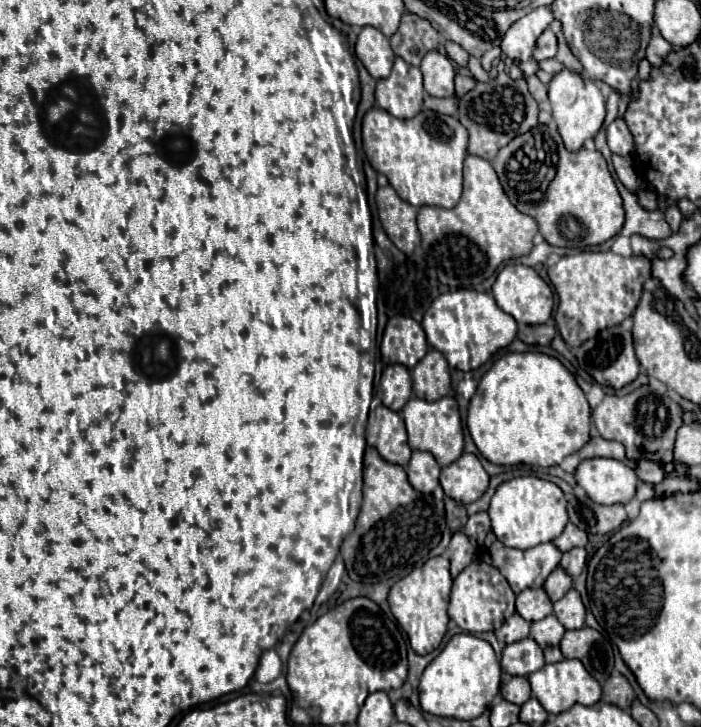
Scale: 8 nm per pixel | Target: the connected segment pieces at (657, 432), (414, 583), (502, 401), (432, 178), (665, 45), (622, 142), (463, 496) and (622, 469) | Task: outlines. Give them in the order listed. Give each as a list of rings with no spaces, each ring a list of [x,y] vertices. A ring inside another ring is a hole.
[[[652,379],[648,385],[624,397],[606,395],[604,401],[594,409],[592,419],[604,439],[620,441],[626,447],[626,457],[632,463],[636,463],[640,457],[648,457],[660,465],[674,461],[672,451],[676,431],[682,425],[682,409],[678,405],[678,397],[660,381]]]
[[[432,557],[428,559],[422,567],[414,569],[410,575],[404,579],[396,581],[390,589],[388,595],[388,605],[406,631],[410,645],[414,653],[418,655],[428,655],[434,649],[440,647],[444,635],[446,635],[446,625],[448,625],[448,601],[450,601],[450,589],[452,589],[452,577],[448,571],[448,559],[446,557]]]
[[[508,353],[494,361],[492,369],[482,377],[476,395],[470,399],[468,431],[484,459],[494,465],[560,465],[564,457],[578,453],[590,441],[590,405],[578,387],[574,375],[554,357],[544,353]]]
[[[370,109],[364,115],[362,121],[362,139],[364,139],[364,153],[370,161],[370,165],[388,177],[388,183],[394,187],[400,199],[408,201],[414,207],[444,207],[452,209],[460,197],[463,190],[463,163],[466,159],[466,147],[468,147],[468,131],[460,125],[456,117],[450,115],[440,115],[434,111],[420,111],[412,119],[396,119],[384,109]]]
[[[654,31],[648,51],[646,51],[646,59],[656,69],[656,65],[660,65],[660,61],[664,61],[664,53],[672,53],[672,45],[658,31]]]
[[[616,119],[606,133],[608,133],[608,147],[612,153],[618,153],[626,159],[630,159],[636,153],[636,141],[632,141],[632,133],[628,133],[628,125],[624,125],[622,119]]]
[[[464,453],[458,461],[442,469],[440,485],[444,493],[458,503],[474,503],[488,489],[488,473],[476,455]]]
[[[606,457],[582,461],[576,469],[576,481],[586,495],[600,505],[626,505],[638,489],[634,469],[622,461]]]

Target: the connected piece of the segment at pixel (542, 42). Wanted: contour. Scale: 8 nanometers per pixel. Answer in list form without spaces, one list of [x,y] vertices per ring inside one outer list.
[[[546,29],[546,31],[538,37],[538,41],[536,41],[534,57],[536,57],[538,61],[544,61],[544,59],[556,57],[556,53],[558,53],[558,37],[556,37],[556,33],[554,33],[552,29]]]

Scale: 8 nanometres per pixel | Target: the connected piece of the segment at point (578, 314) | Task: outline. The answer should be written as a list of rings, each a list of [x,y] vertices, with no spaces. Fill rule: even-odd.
[[[582,251],[566,255],[548,267],[548,277],[558,293],[558,309],[554,315],[558,333],[568,347],[580,347],[586,339],[600,333],[600,329],[620,325],[626,317],[632,317],[640,303],[642,283],[650,277],[650,261],[638,255],[622,257],[612,251]]]

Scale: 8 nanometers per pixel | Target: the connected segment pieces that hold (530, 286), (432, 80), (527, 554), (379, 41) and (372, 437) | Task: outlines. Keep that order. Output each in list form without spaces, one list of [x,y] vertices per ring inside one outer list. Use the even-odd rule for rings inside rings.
[[[506,265],[496,277],[492,293],[494,293],[494,299],[496,299],[498,307],[504,313],[512,315],[522,325],[542,325],[542,323],[548,323],[550,317],[552,317],[554,295],[550,291],[550,287],[546,285],[546,281],[532,267]]]
[[[430,51],[420,65],[420,71],[424,75],[424,89],[432,97],[452,97],[454,95],[454,65],[452,61],[438,53]]]
[[[488,533],[484,541],[484,555],[490,565],[496,565],[518,595],[524,589],[538,589],[546,577],[560,565],[562,553],[554,543],[542,543],[538,547],[520,551],[502,545],[494,533]]]
[[[364,27],[356,41],[356,57],[368,69],[374,79],[384,79],[392,71],[396,55],[390,49],[390,41],[374,27]]]
[[[380,405],[369,413],[366,430],[366,443],[376,447],[378,453],[394,465],[406,467],[410,461],[410,447],[404,421],[398,413]]]

